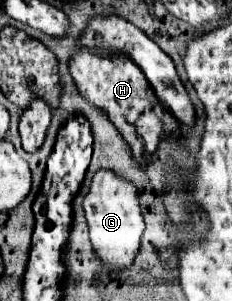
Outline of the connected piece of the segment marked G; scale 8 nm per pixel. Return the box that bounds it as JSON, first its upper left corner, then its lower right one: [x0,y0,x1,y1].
[83,168,145,268]

